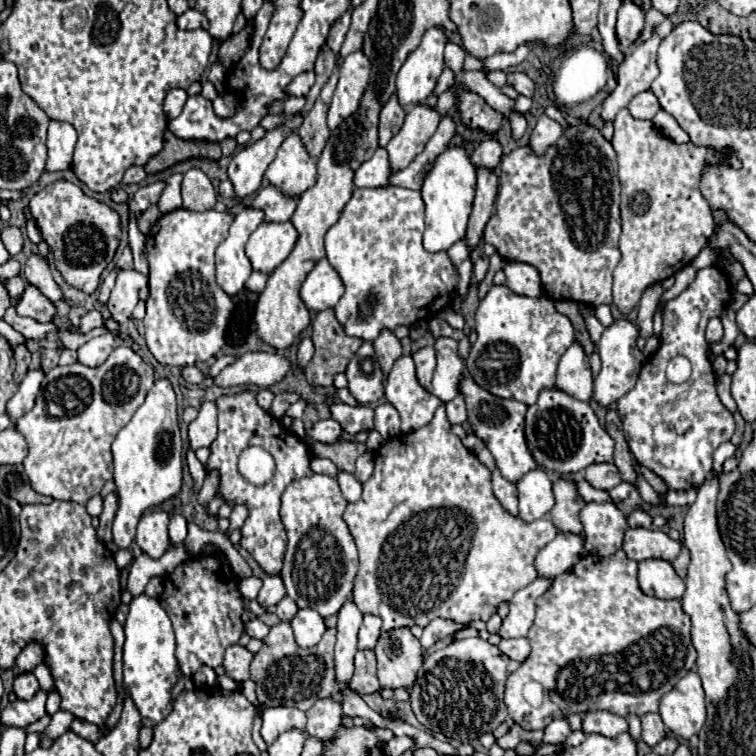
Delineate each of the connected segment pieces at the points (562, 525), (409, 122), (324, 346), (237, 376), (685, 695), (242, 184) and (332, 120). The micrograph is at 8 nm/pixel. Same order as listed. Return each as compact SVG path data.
M557 480L553 484L555 506L551 508L551 520L561 532L583 532L583 524L579 520L579 512L585 506L585 500L577 492L577 484L573 480Z
M415 104L409 108L405 122L387 144L393 172L403 170L419 152L423 152L427 140L435 134L441 122L441 114L427 104Z
M333 308L315 316L311 338L315 344L315 356L305 366L305 378L315 386L333 386L335 374L345 372L351 356L363 340L345 334Z
M249 352L243 354L235 364L227 366L219 376L215 376L215 384L219 386L255 384L259 388L271 388L273 384L281 382L291 368L293 364L283 354Z
M689 672L661 698L659 714L677 738L689 740L701 730L705 724L705 694L697 672Z
M301 116L287 118L283 128L267 132L265 138L253 142L253 144L247 144L245 148L241 148L239 152L233 154L231 164L229 164L229 180L235 188L237 200L245 200L259 190L263 174L265 174L269 162L273 160L279 144L285 140L287 134L291 134L295 128L299 128L301 122L303 122Z
M361 50L349 54L341 66L339 84L337 90L333 92L331 108L327 114L327 124L331 130L337 128L347 116L351 116L357 110L367 82L369 82L367 56Z

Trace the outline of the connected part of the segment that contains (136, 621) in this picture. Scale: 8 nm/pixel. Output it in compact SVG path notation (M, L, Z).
M147 594L135 596L129 604L129 614L125 622L125 644L123 644L123 682L141 712L143 724L153 728L159 724L173 708L171 686L181 678L179 664L175 660L175 636L167 612L161 608L157 598Z

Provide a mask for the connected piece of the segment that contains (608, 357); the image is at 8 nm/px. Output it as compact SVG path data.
M621 318L621 320L615 320L611 326L607 326L601 340L597 342L597 352L601 356L601 372L595 378L593 398L601 406L609 406L609 404L617 402L623 394L627 394L635 386L639 370L645 362L641 350L635 344L637 338L639 338L639 326L627 318Z

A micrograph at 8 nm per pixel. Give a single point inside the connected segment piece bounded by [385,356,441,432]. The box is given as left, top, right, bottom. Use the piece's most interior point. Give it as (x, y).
(415, 405)

